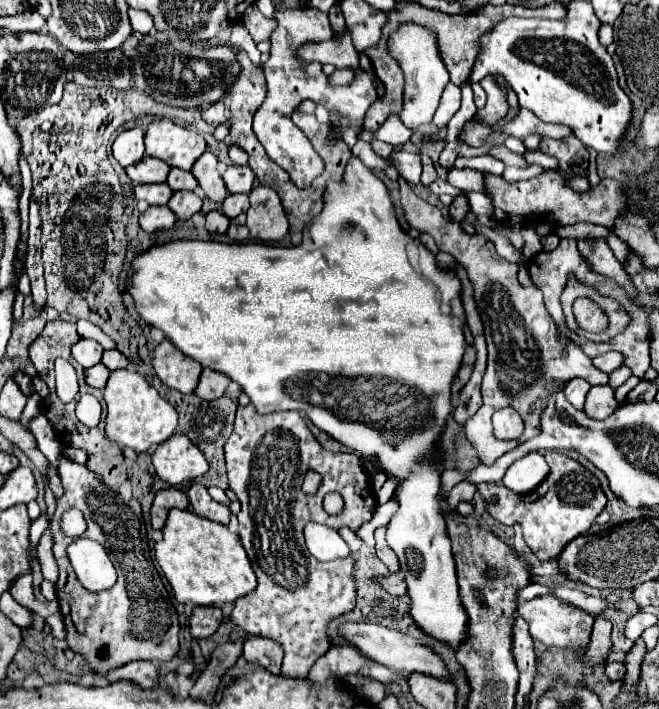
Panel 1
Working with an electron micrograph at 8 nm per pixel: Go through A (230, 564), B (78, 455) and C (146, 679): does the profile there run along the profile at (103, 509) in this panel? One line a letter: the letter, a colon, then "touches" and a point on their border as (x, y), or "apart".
A: touches (157, 562)
B: touches (73, 460)
C: touches (132, 661)

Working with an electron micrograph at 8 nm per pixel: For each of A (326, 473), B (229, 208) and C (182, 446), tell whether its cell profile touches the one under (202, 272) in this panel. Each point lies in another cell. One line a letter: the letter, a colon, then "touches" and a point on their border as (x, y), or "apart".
A: touches (280, 411)
B: apart
C: apart

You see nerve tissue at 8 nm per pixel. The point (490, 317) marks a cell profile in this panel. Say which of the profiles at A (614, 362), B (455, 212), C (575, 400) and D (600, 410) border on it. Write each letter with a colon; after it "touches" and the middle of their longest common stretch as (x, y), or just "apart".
A: touches (598, 369)
B: touches (452, 220)
C: touches (577, 377)
D: touches (599, 384)

